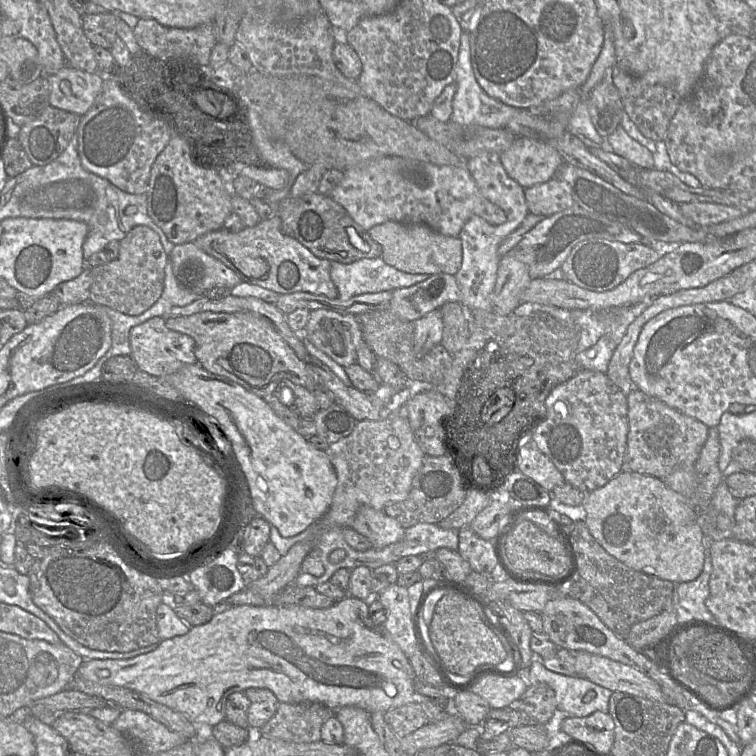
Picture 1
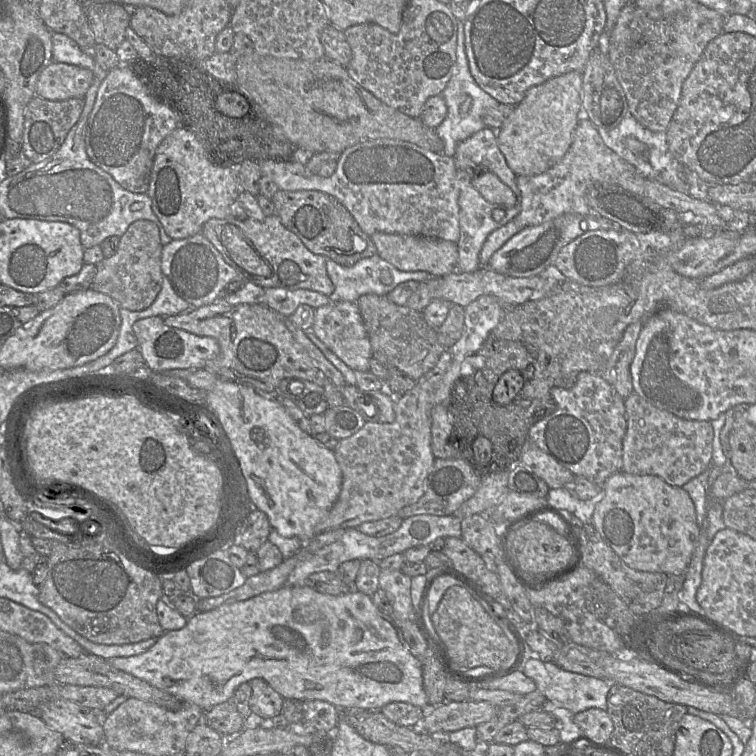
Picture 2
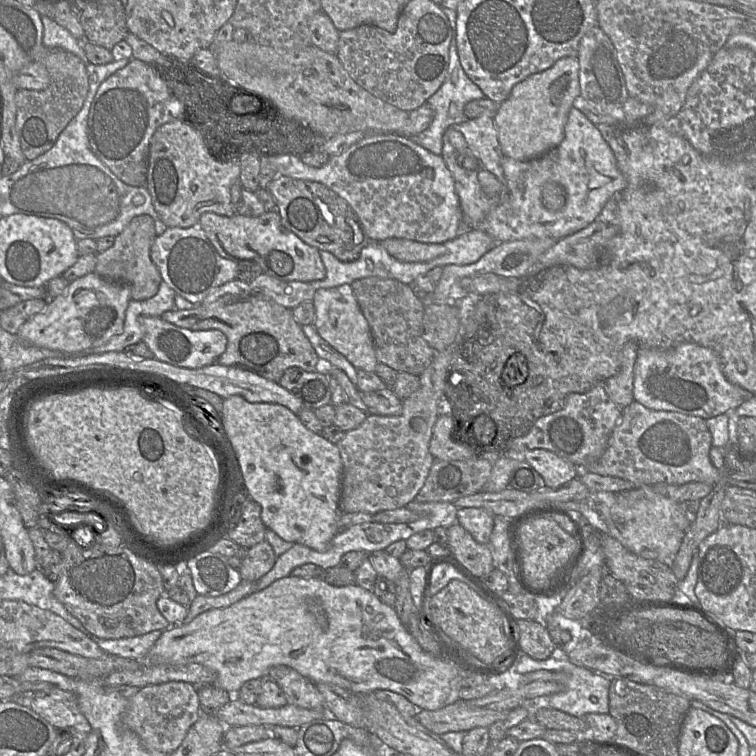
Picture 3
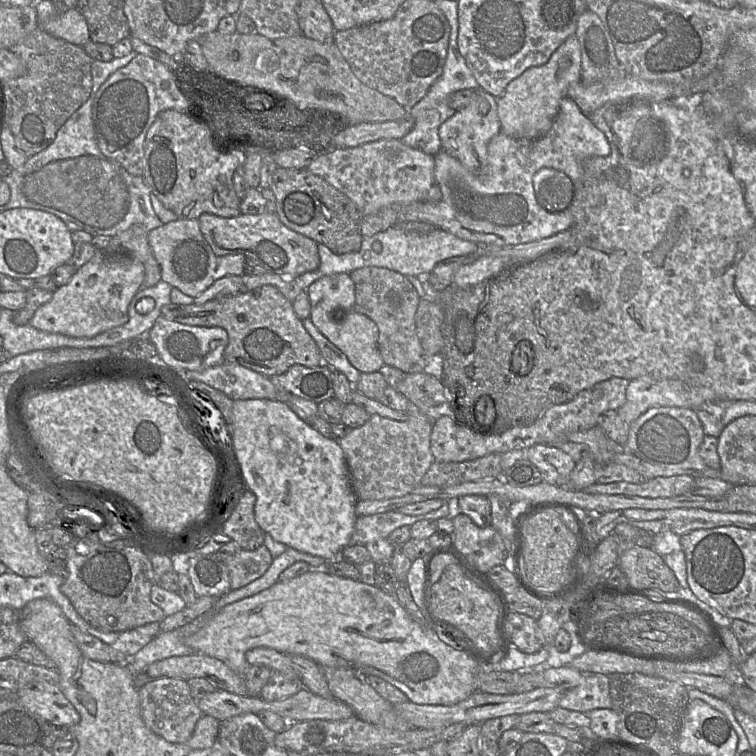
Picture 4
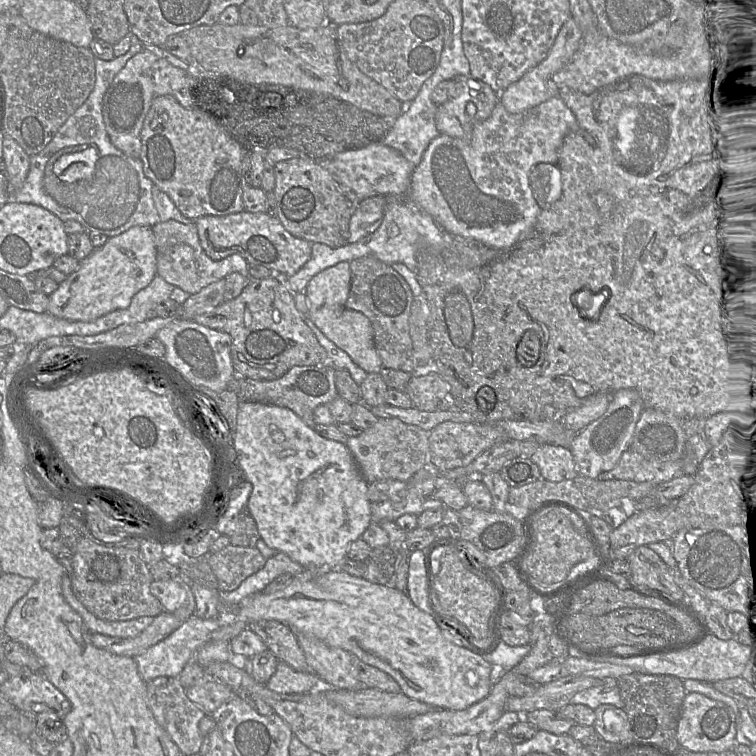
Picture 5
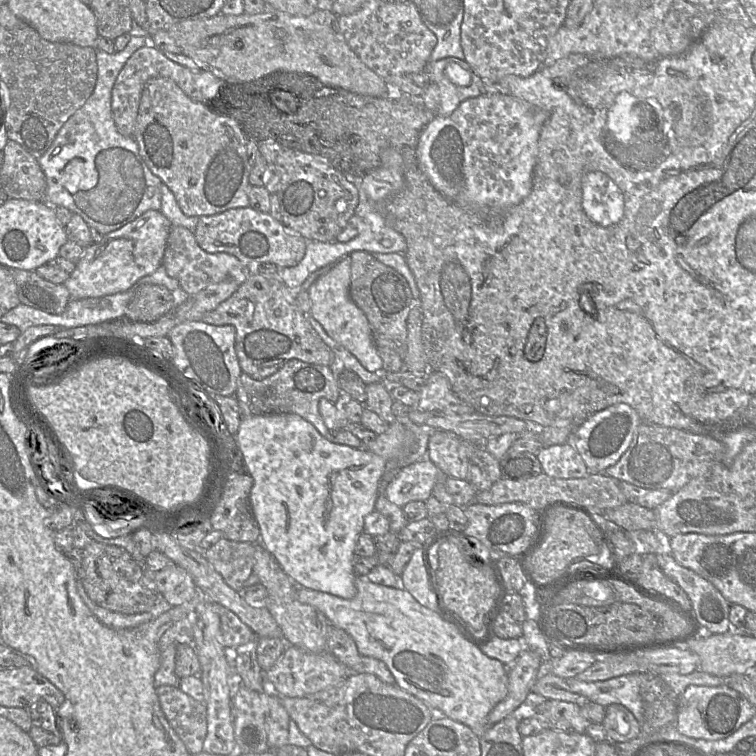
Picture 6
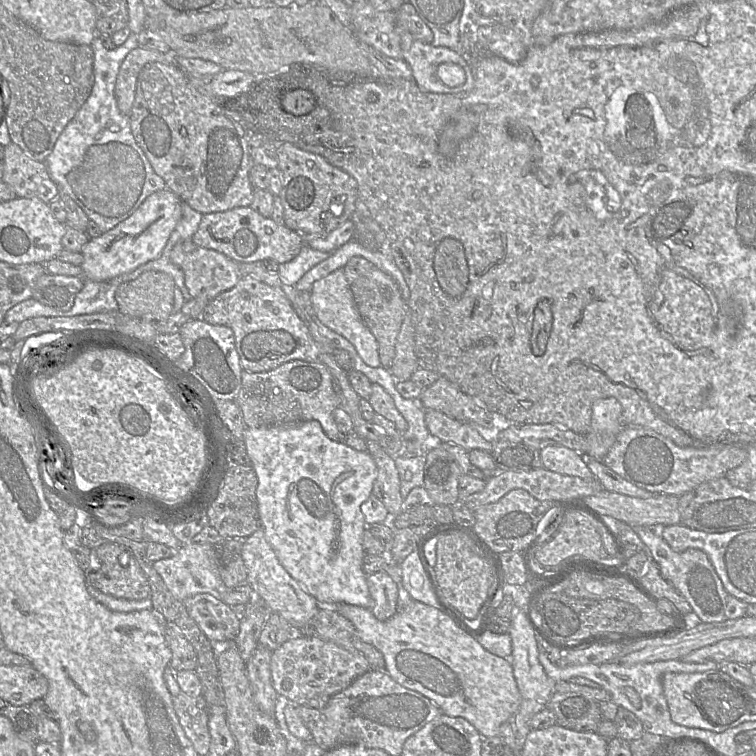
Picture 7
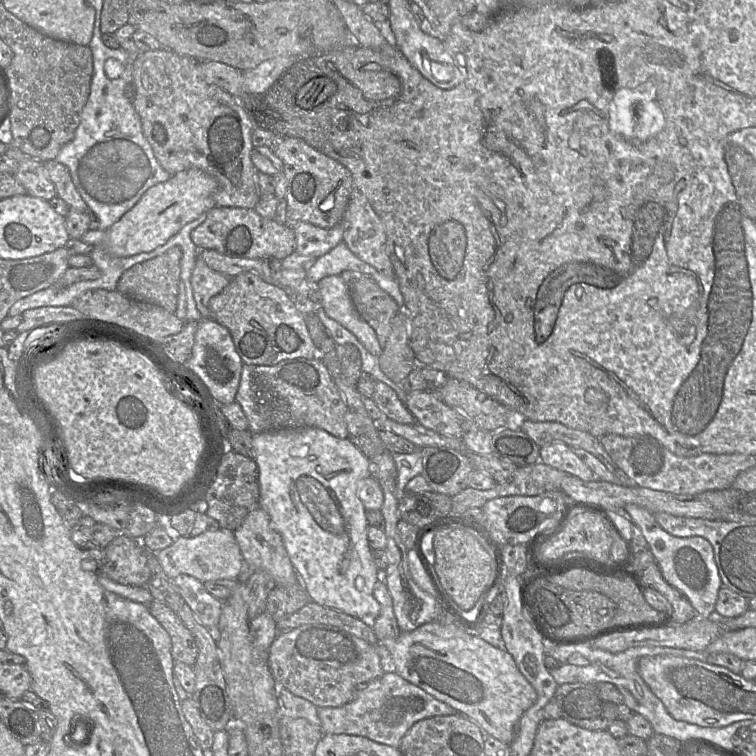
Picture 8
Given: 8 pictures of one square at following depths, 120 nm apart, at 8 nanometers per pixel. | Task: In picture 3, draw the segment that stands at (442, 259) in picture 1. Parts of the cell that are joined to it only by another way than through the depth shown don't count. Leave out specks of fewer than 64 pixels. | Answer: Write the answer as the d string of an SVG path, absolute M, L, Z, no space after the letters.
M388 238L380 242L387 252L401 262L428 262L445 252L443 243L421 243Z

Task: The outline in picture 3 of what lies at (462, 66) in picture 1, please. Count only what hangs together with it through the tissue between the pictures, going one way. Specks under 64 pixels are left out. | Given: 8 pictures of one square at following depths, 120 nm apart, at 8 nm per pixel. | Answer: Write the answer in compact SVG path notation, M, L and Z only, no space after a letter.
M442 7L442 9L447 15L452 29L452 38L449 47L448 71L443 84L426 102L426 104L433 110L434 113L431 124L427 129L413 138L417 144L435 155L442 154L443 134L448 129L448 127L453 124L465 122L468 119L464 112L465 105L472 100L486 97L483 91L470 80L461 66L457 51L457 11L446 7Z

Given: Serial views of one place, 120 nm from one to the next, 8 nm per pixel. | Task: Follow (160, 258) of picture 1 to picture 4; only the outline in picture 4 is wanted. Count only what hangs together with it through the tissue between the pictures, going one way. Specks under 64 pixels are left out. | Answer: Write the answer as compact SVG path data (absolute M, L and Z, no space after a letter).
M132 225L127 230L113 236L111 238L109 244L107 245L107 247L104 250L97 250L97 251L105 251L106 253L127 254L128 256L141 262L145 269L145 277L144 277L143 283L141 284L141 288L148 288L148 287L155 286L159 281L161 281L161 269L160 269L159 264L157 263L157 261L155 260L155 258L153 256L152 250L148 243L147 234L148 234L148 232L146 232L143 229L142 225Z

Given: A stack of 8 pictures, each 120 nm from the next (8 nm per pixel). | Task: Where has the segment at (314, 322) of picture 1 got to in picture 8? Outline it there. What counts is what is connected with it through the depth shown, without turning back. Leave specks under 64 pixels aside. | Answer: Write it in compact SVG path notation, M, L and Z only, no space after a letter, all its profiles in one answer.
M341 275L324 277L316 285L321 294L320 306L325 313L349 330L369 353L378 357L382 348L376 333L356 311Z

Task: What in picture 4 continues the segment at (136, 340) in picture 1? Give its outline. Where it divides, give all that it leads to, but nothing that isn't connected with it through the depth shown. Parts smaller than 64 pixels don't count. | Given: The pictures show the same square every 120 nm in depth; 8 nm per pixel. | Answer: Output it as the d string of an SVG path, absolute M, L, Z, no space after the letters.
M159 316L149 331L149 339L157 349L164 364L177 370L202 371L223 362L223 353L228 344L227 332L221 327L189 326L169 321Z

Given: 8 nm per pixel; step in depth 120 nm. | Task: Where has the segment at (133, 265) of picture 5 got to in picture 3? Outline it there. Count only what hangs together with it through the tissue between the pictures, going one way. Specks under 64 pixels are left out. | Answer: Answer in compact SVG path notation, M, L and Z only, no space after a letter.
M92 272L69 283L65 292L27 320L17 335L33 346L66 353L101 346L123 332L130 300L131 290L127 284L107 281Z

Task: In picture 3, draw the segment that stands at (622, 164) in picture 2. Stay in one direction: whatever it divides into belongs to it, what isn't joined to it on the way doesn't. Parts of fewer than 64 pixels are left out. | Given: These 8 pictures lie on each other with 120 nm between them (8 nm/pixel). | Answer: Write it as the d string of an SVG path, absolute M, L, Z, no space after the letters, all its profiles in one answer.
M575 106L569 112L565 137L558 146L528 161L519 161L504 155L501 165L506 178L507 198L475 227L489 234L496 243L546 237L561 239L571 235L598 219L609 199L627 186L616 157L599 129Z

